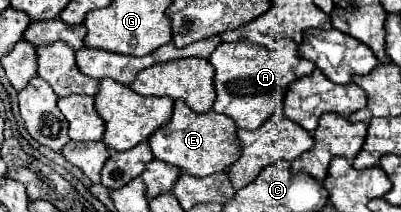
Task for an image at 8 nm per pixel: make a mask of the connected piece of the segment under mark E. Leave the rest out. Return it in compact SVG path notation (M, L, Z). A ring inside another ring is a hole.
M176 100L176 110L170 122L162 128L158 128L150 138L148 144L152 148L152 154L156 160L162 160L166 164L178 166L186 174L192 176L210 176L214 172L226 170L228 164L232 164L238 158L238 144L236 144L236 124L218 112L198 114L192 108L188 108L182 100Z

